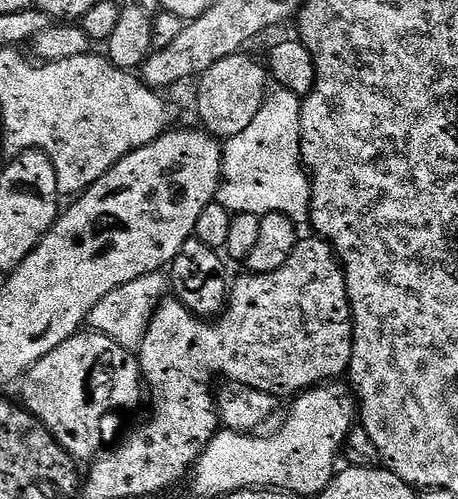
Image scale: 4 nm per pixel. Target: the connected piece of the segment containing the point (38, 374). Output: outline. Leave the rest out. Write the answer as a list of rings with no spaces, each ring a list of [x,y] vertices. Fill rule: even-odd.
[[[80,330],[75,335],[69,337],[65,342],[61,342],[61,346],[57,346],[49,354],[45,354],[45,358],[41,358],[34,366],[22,377],[23,384],[23,400],[28,412],[46,426],[51,431],[52,436],[59,441],[60,446],[71,455],[76,461],[90,461],[92,458],[100,455],[104,451],[105,445],[99,441],[99,416],[103,416],[103,412],[107,412],[107,408],[115,408],[115,404],[128,404],[131,408],[131,400],[135,400],[135,392],[145,392],[144,385],[141,383],[141,373],[139,371],[138,359],[128,349],[122,348],[117,342],[113,342],[113,338],[109,338],[100,332],[92,332],[90,330]]]

